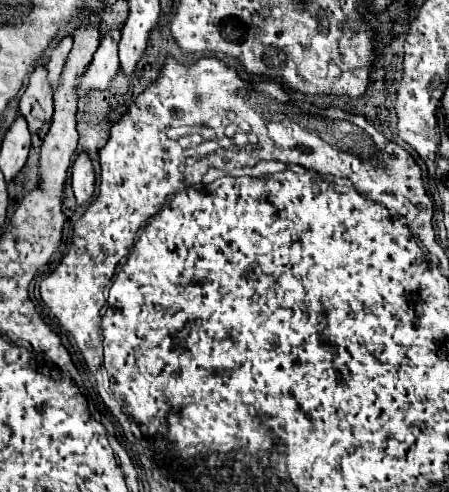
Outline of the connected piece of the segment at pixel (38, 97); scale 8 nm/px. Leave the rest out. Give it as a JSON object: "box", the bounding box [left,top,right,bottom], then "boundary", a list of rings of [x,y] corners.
{"box":[20,66,54,132],"boundary":[[[36,66],[30,74],[26,92],[20,98],[20,112],[28,120],[30,132],[36,132],[42,124],[52,120],[52,94],[54,90],[46,78],[46,66]]]}

